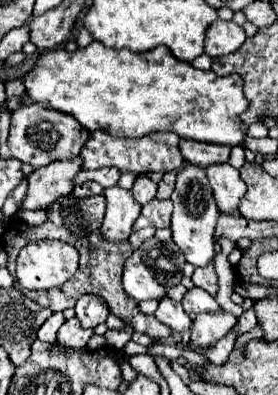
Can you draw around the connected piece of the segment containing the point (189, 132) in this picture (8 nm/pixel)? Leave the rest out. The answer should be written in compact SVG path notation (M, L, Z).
M98 41L74 53L46 51L36 67L26 73L24 79L28 97L36 103L48 103L56 111L74 115L86 129L108 129L114 137L142 137L154 131L174 131L184 139L216 143L216 145L242 145L248 133L248 125L242 121L242 113L248 109L248 99L242 93L242 81L238 73L226 77L212 77L210 71L200 71L186 61L176 61L168 47L158 45L146 53L132 53L128 49L110 49Z

